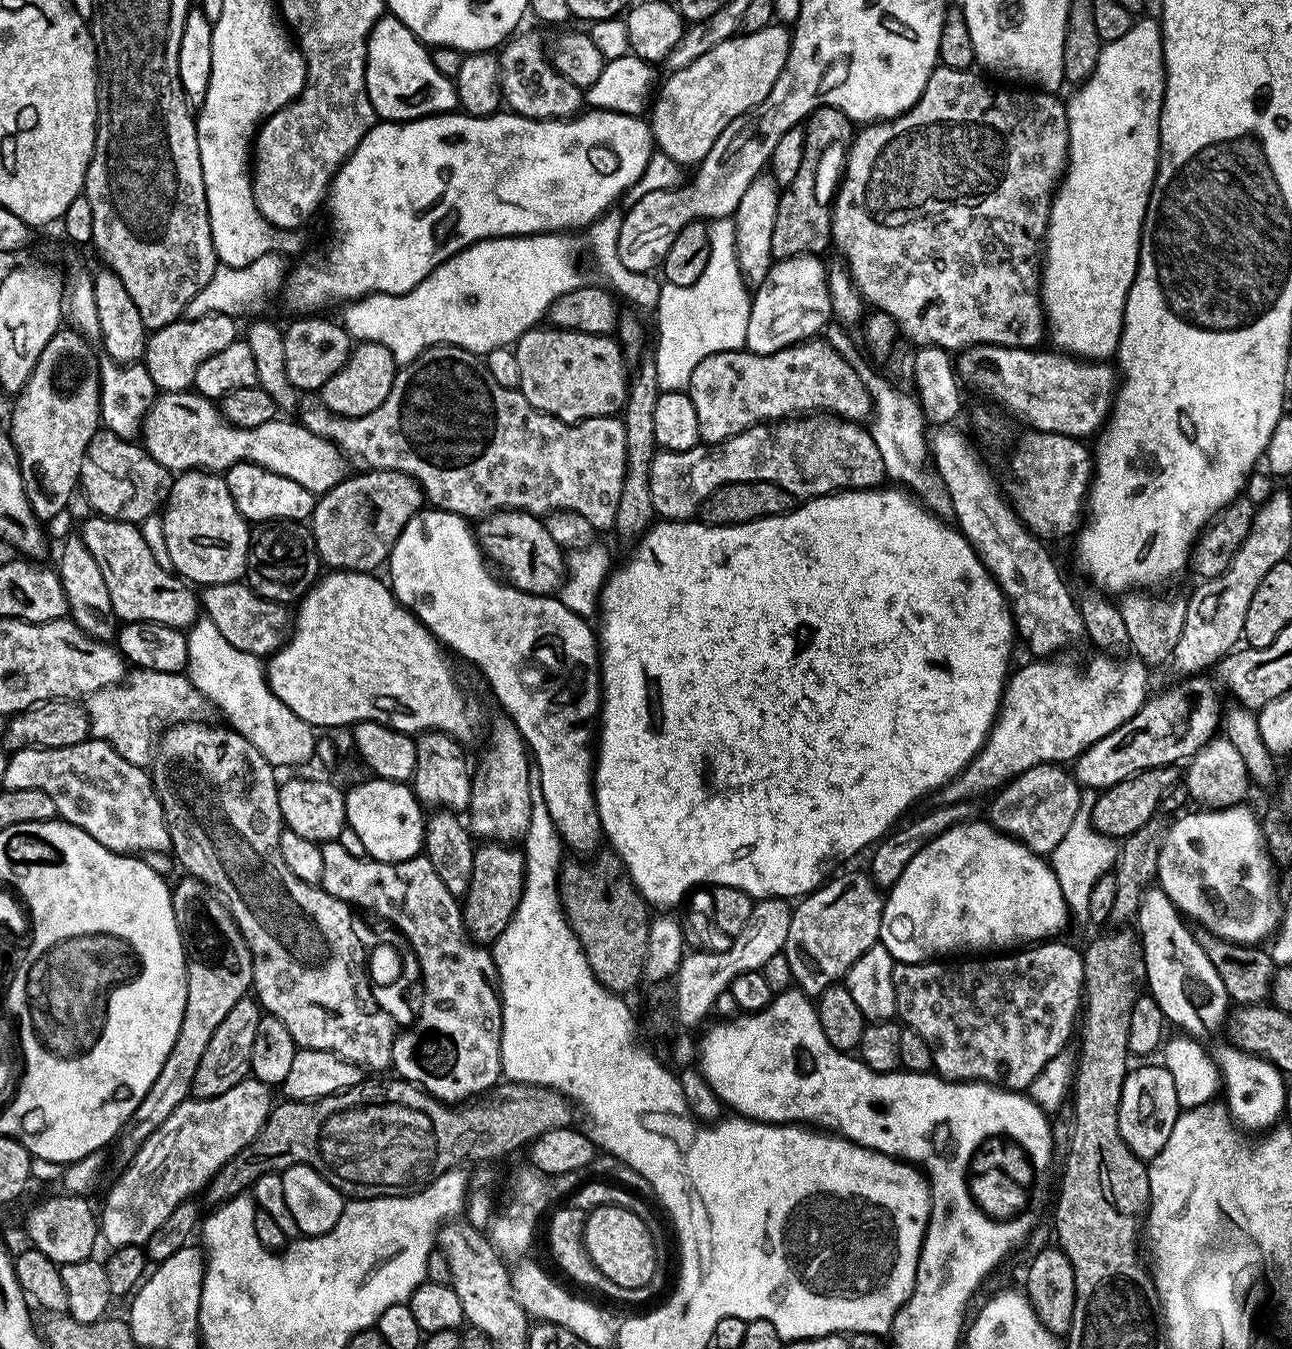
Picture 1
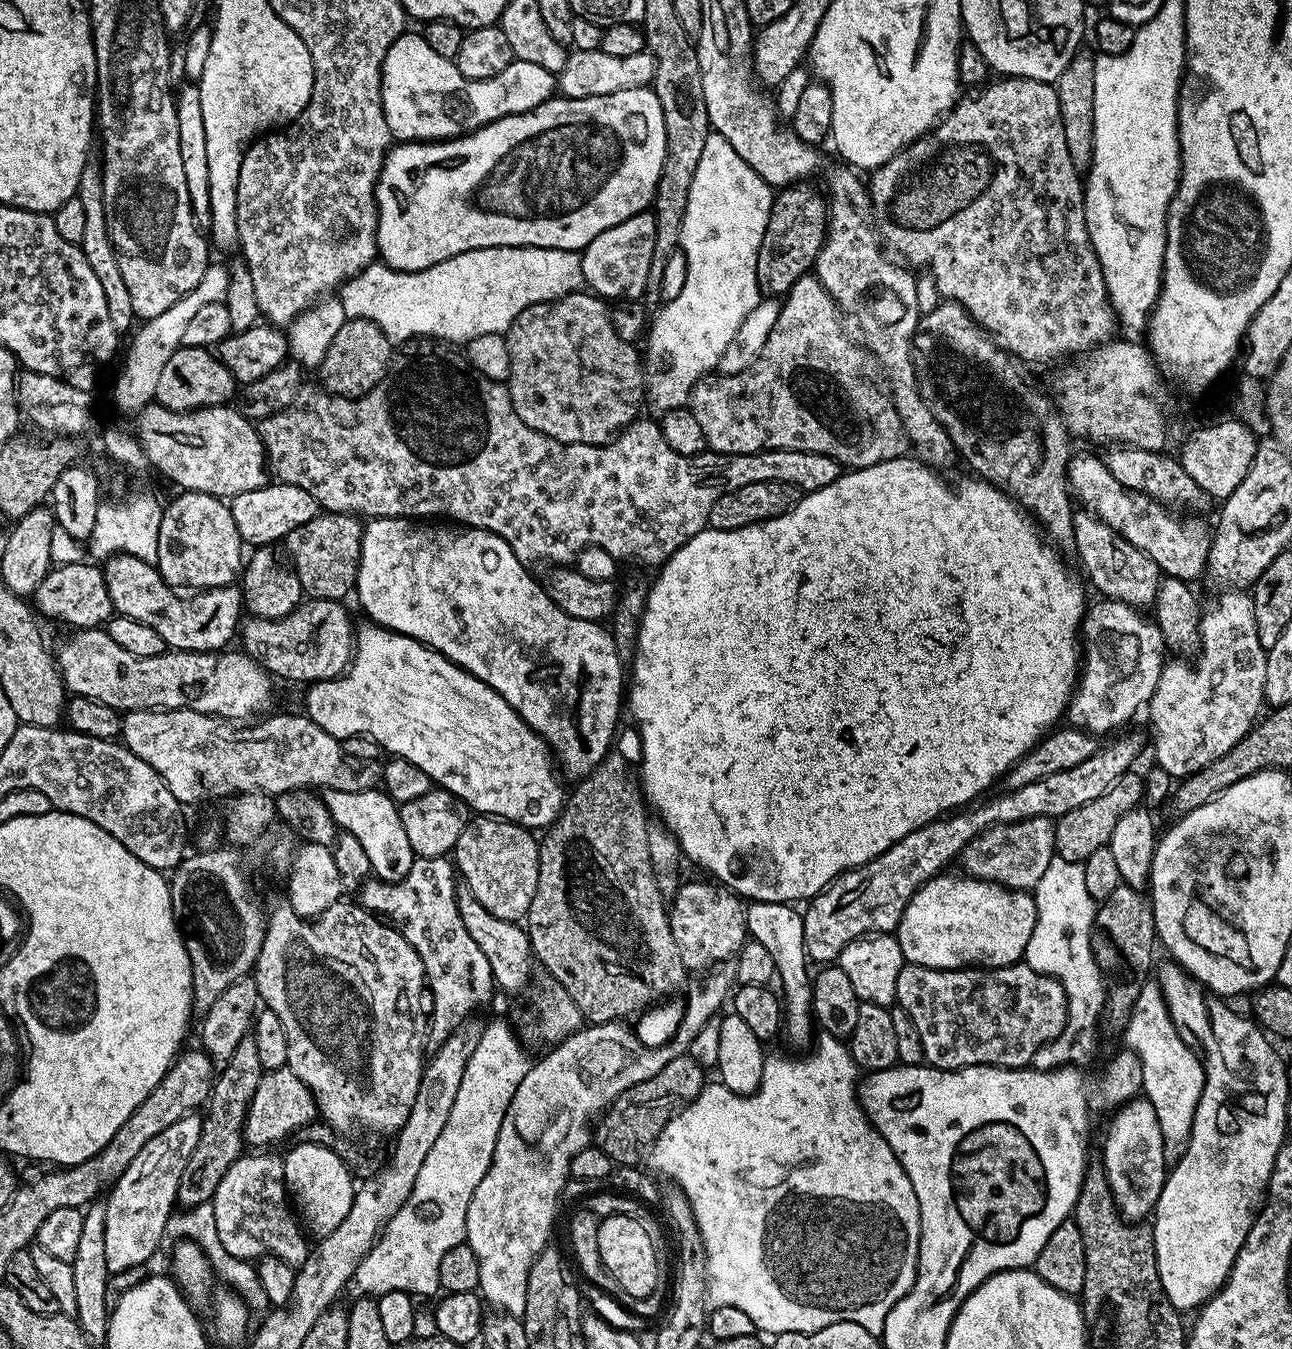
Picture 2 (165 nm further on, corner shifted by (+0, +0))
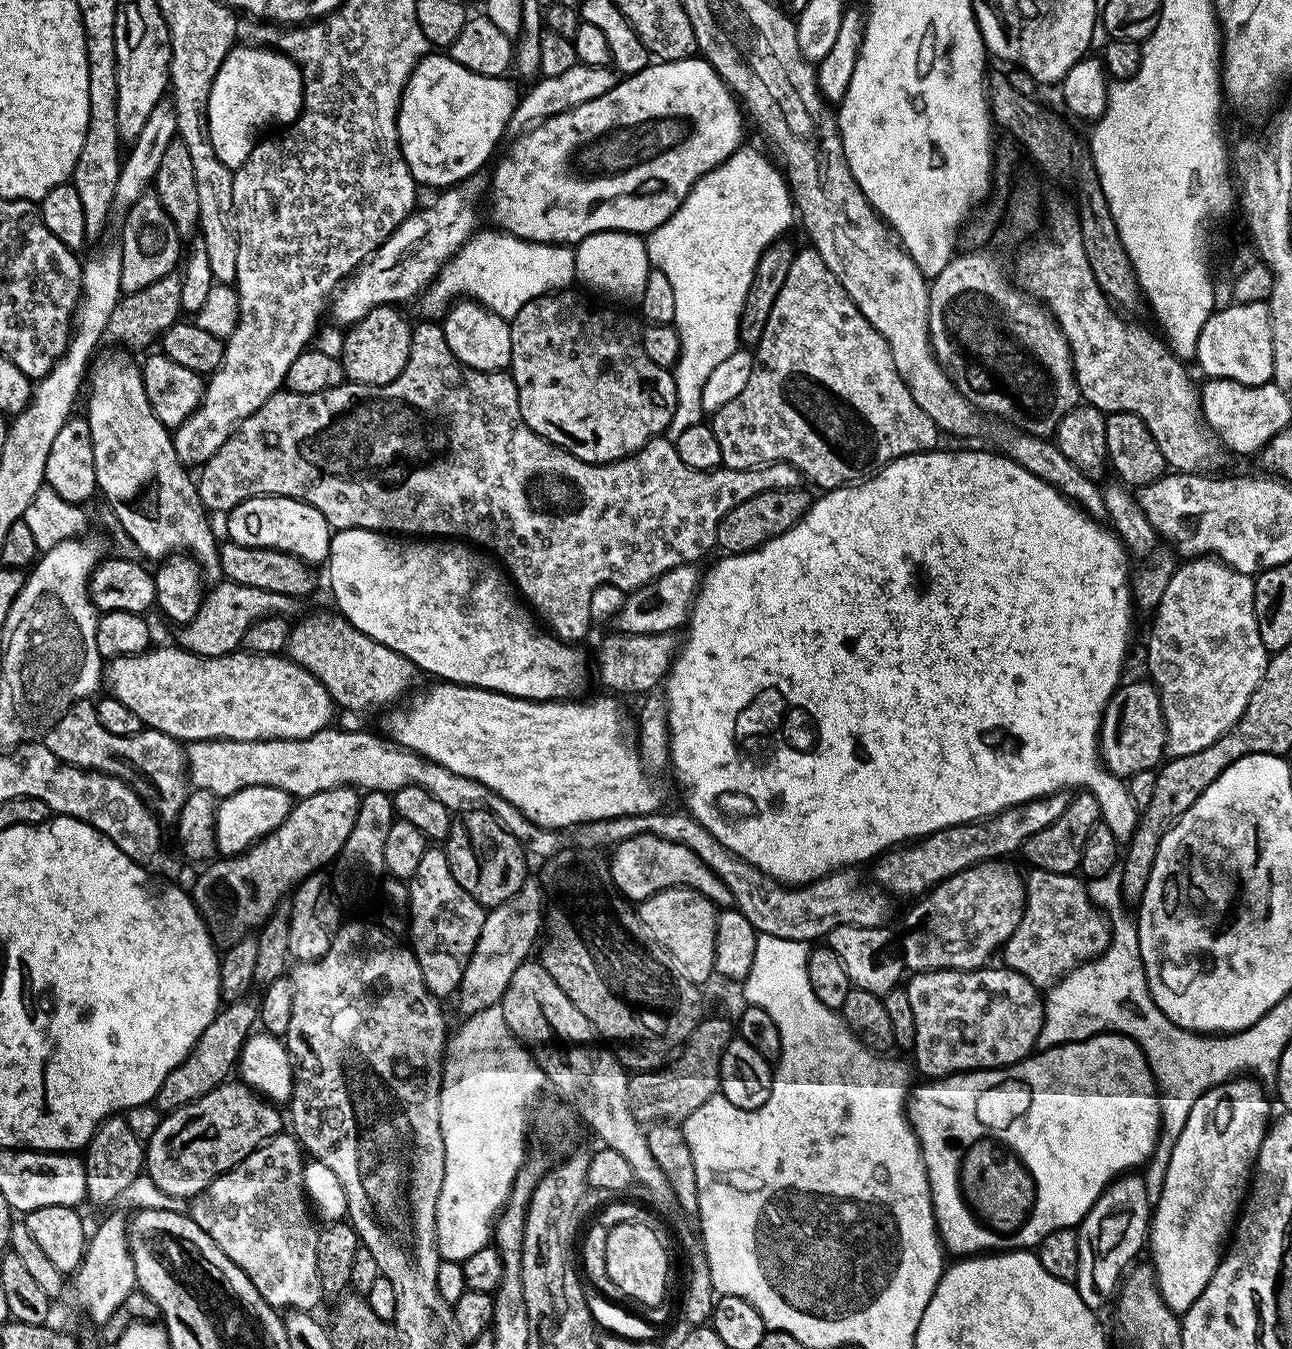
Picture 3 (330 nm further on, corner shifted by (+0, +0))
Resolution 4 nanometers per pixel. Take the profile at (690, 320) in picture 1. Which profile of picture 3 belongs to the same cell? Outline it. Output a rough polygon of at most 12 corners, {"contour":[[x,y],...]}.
{"contour":[[741,146],[646,236],[674,286],[675,442],[740,344],[758,258],[794,217]]}

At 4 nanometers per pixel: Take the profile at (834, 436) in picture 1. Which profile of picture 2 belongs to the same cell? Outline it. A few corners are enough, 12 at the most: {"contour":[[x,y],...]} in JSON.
{"contour":[[431,345],[389,392],[259,421],[326,512],[665,564],[738,486],[842,466],[683,456],[654,419],[606,444],[522,422]]}

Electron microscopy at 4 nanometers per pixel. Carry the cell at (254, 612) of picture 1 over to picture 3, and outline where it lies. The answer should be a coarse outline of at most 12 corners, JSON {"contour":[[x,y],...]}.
{"contour":[[345,616],[293,623],[286,656],[341,709],[393,705],[418,676]]}

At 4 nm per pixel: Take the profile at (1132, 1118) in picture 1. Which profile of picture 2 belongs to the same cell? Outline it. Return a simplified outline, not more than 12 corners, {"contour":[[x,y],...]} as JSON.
{"contour":[[1146,1098],[1115,1109],[1102,1163],[1129,1222],[1162,1194],[1164,1139]]}

